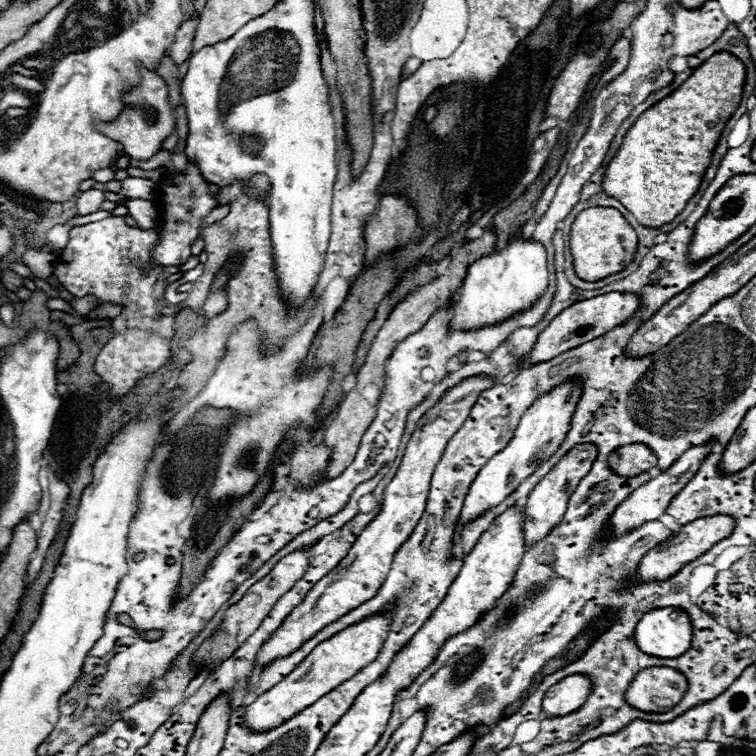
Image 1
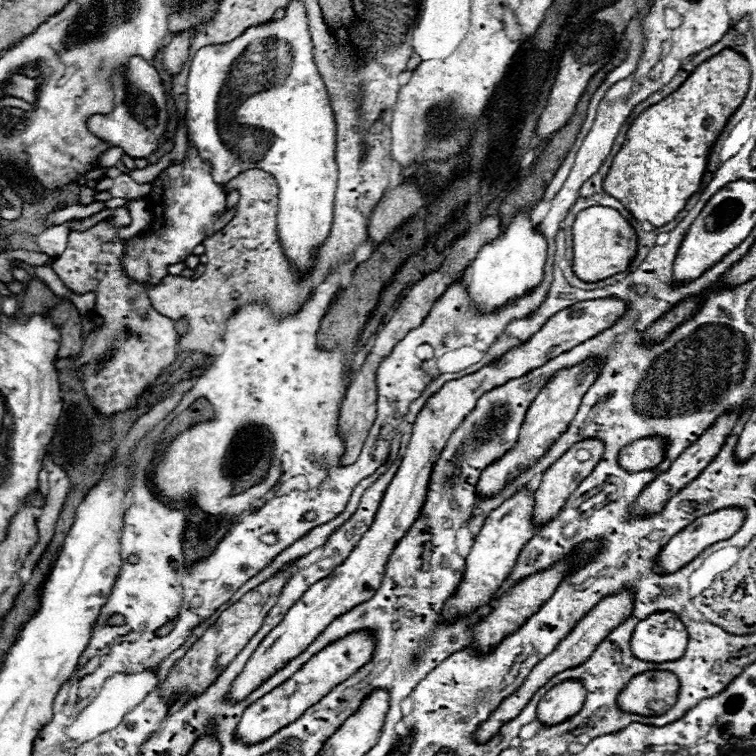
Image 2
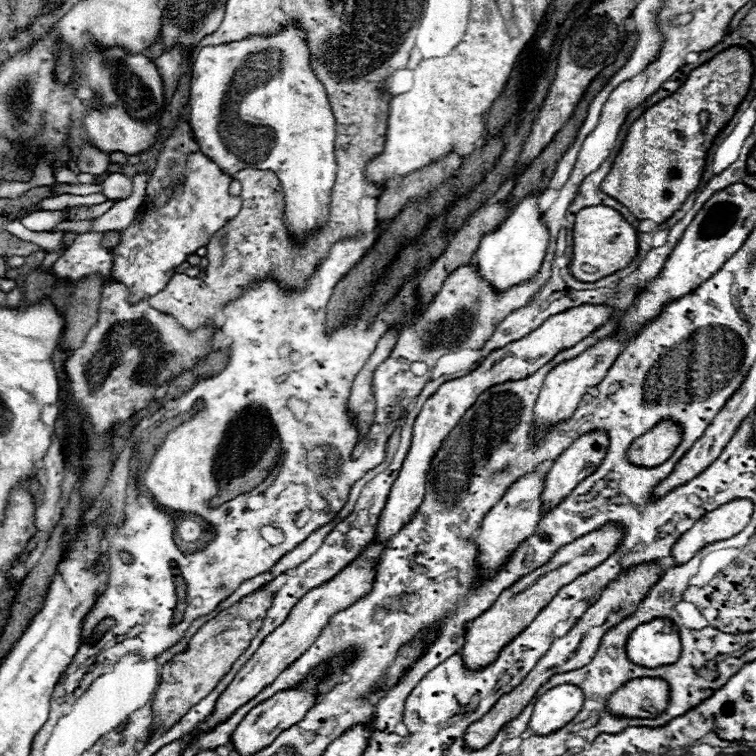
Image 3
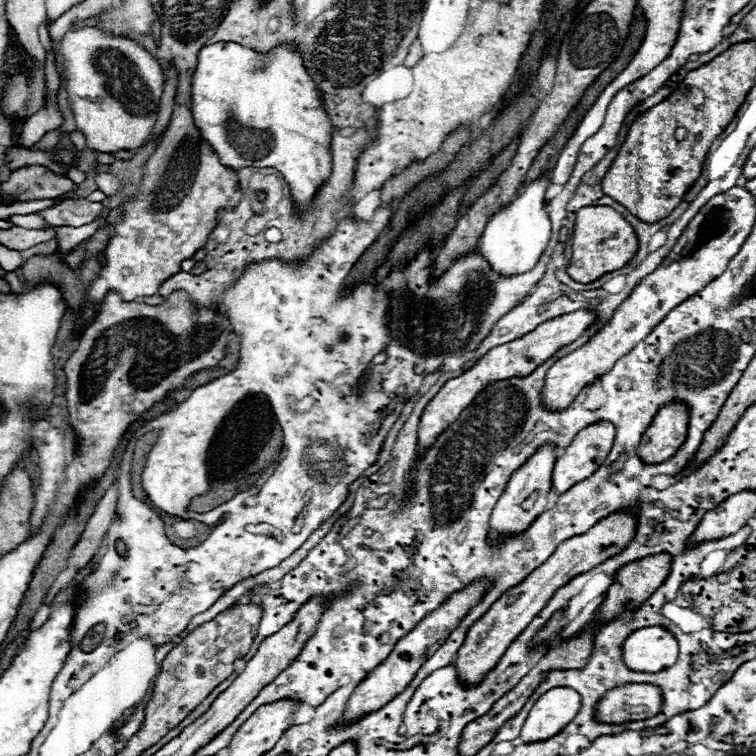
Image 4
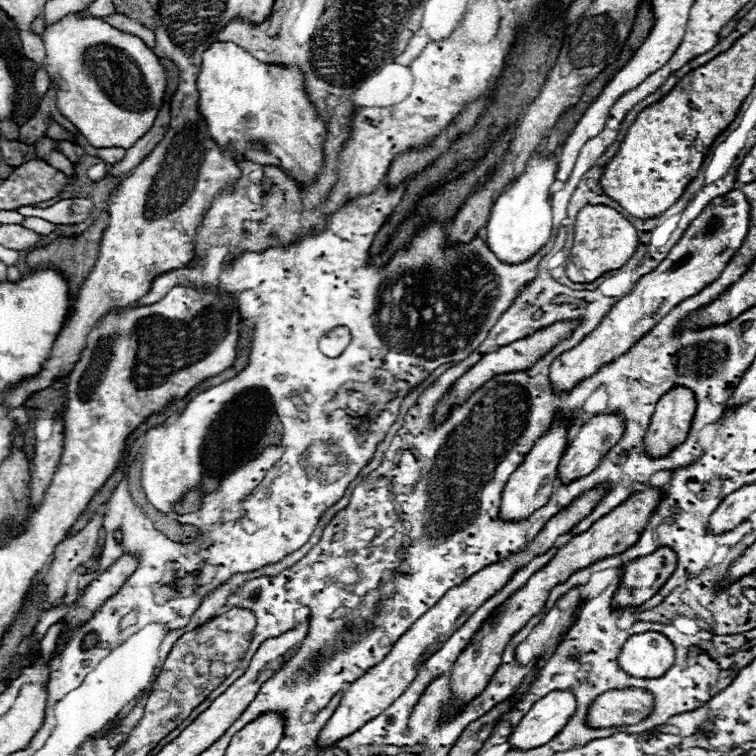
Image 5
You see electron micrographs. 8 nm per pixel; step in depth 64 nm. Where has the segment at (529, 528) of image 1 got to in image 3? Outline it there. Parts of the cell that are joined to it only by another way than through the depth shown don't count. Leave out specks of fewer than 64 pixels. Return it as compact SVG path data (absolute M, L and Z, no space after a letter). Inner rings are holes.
M592 430L592 432L586 432L582 434L580 438L576 438L570 448L566 448L554 462L552 462L552 468L550 472L546 474L546 488L542 492L542 502L544 506L556 506L558 500L564 500L586 476L590 476L598 466L600 462L604 460L606 452L608 452L608 434L602 432L602 430Z

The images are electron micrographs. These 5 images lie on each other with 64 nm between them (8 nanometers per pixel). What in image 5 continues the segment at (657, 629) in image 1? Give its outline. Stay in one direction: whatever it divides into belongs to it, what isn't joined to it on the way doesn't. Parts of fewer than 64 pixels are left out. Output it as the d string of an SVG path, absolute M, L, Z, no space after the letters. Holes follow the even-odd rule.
M658 632L634 634L622 646L620 668L634 678L660 678L674 664L674 646Z

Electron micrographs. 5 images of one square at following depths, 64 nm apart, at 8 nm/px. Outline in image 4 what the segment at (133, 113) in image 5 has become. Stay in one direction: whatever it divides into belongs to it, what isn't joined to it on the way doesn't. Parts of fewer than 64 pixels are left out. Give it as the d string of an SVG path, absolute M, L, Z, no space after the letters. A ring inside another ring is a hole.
M94 26L70 28L60 44L66 102L78 132L86 136L88 148L98 152L136 150L156 124L158 104L164 90L164 72L158 60L136 40L112 36Z

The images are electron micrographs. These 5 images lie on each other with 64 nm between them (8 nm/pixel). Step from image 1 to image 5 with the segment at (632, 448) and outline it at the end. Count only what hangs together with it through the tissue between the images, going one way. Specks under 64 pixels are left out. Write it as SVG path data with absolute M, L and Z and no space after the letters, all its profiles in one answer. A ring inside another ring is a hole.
M676 386L656 404L650 428L646 432L646 450L650 456L664 456L688 436L696 414L696 394L690 388Z

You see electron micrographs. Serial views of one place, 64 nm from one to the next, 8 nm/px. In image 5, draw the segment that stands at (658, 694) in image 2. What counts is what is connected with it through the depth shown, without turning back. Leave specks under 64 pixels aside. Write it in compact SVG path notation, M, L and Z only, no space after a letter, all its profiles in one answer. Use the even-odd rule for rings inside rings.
M624 688L622 692L604 692L590 704L586 722L592 728L612 728L638 724L650 714L652 696L638 692L638 688Z

